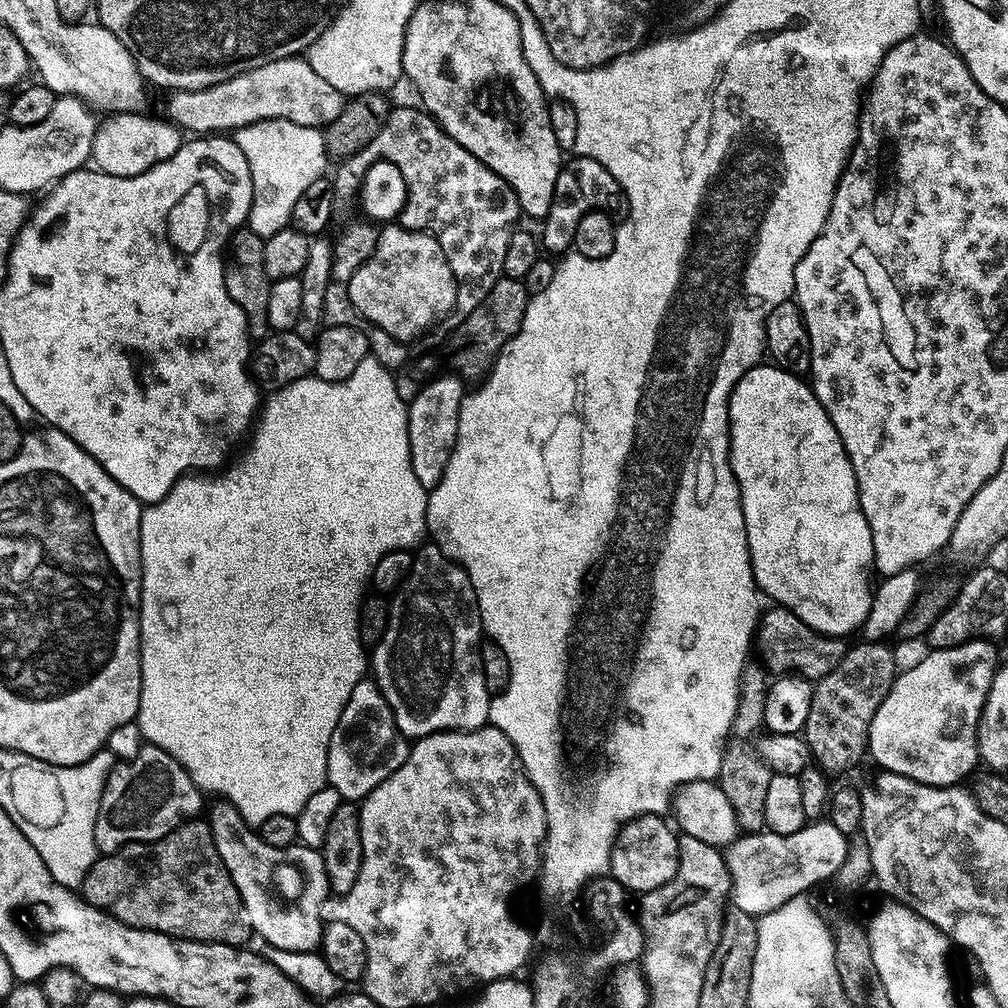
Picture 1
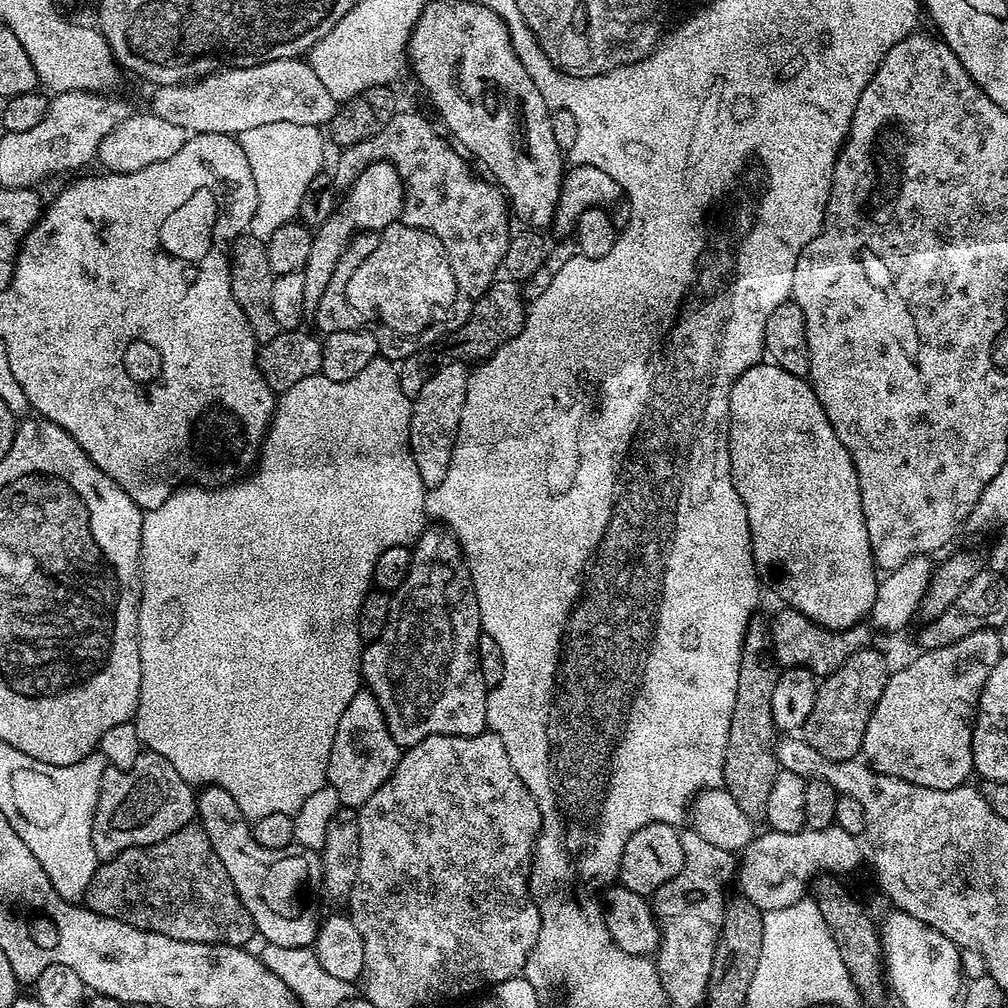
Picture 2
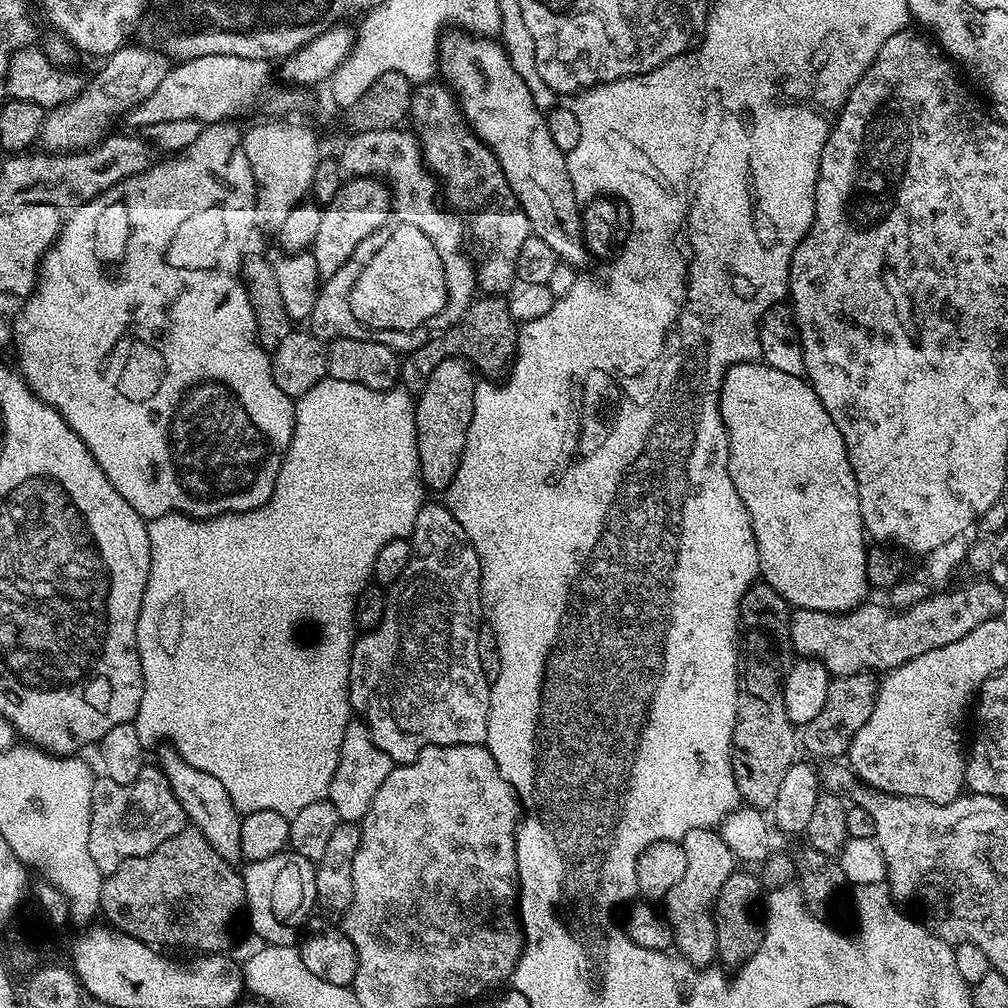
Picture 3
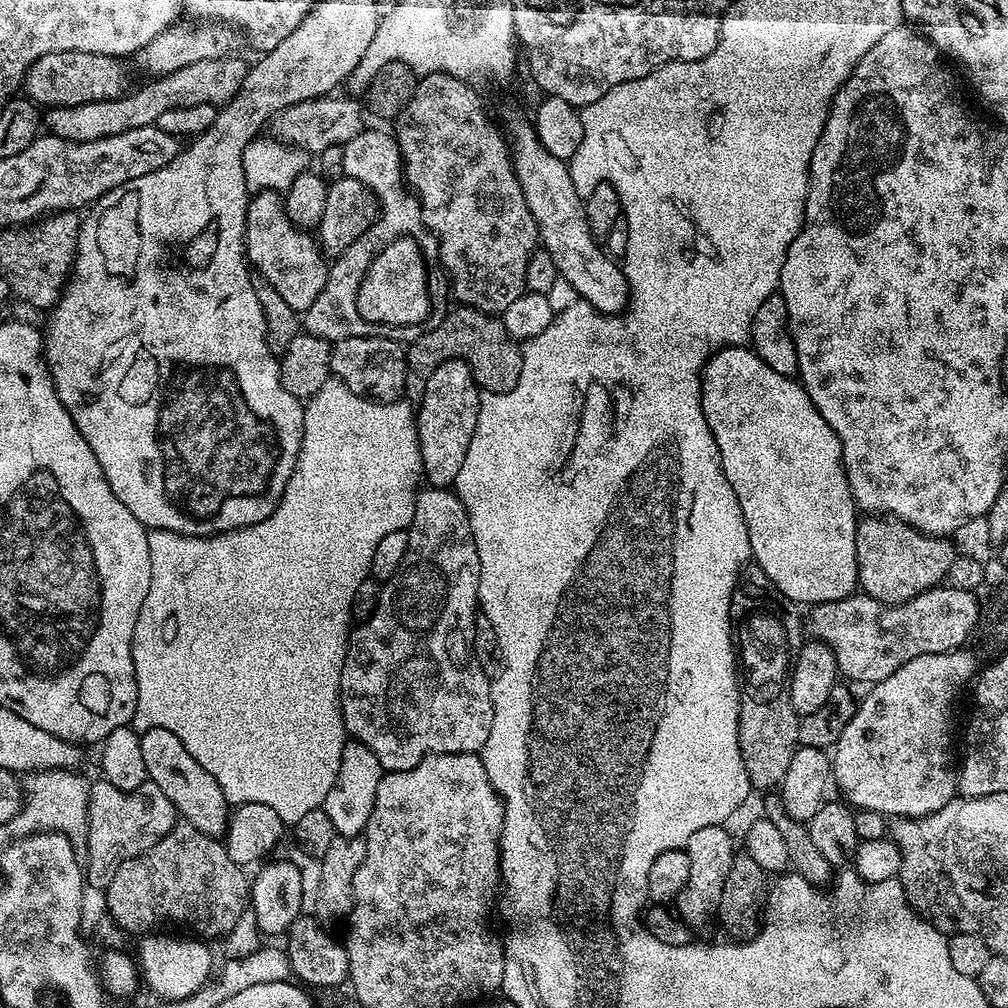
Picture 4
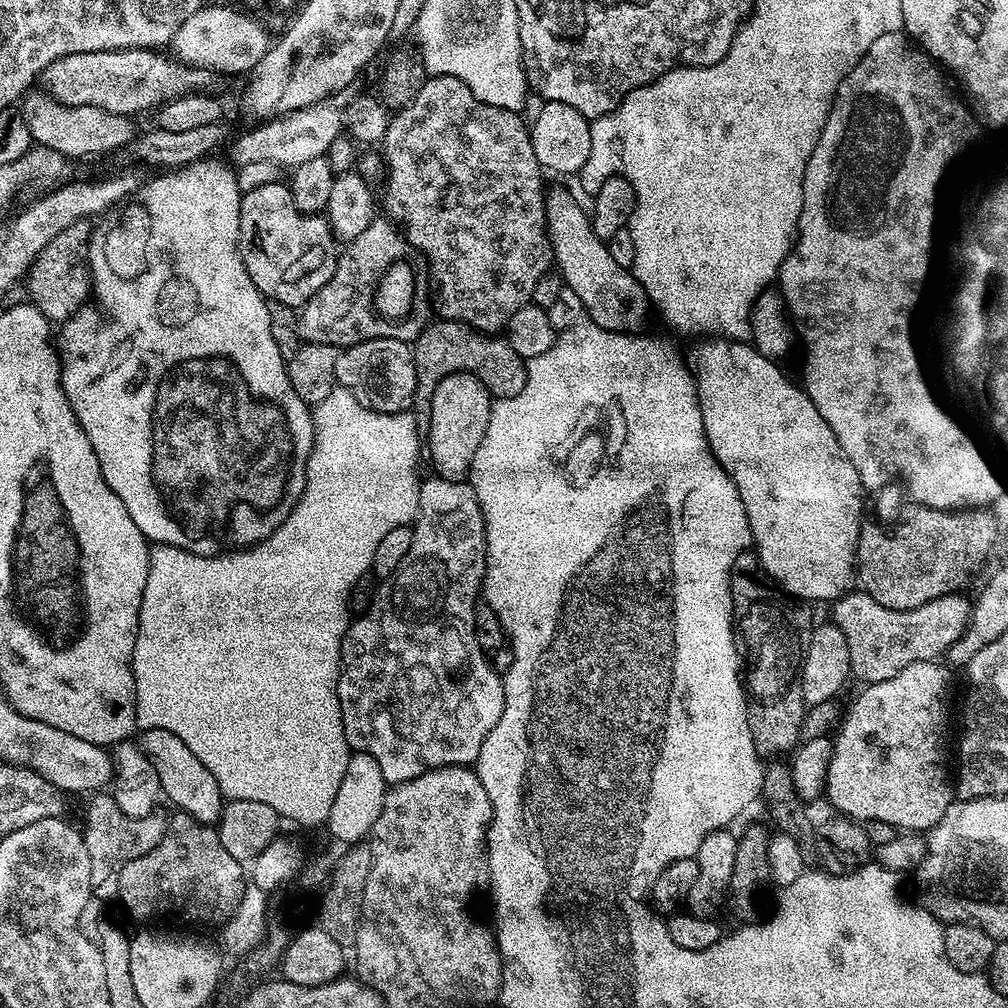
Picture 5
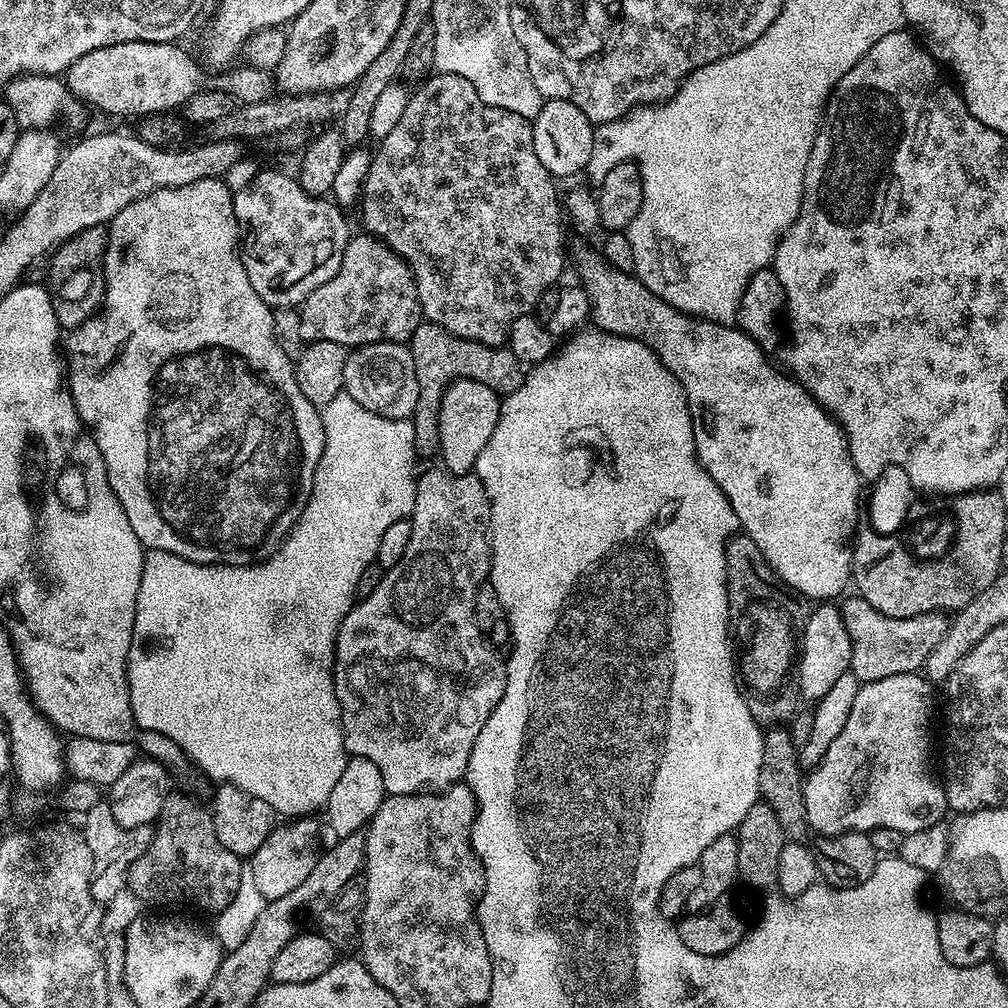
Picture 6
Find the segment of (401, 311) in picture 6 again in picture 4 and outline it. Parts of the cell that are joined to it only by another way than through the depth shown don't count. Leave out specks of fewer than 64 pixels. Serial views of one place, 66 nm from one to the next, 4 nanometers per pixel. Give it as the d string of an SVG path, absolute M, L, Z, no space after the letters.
M421 206L416 207L416 224L400 224L400 216L378 216L375 223L340 255L331 261L326 278L326 286L322 286L322 294L314 298L314 306L302 313L302 328L309 336L317 336L326 341L345 340L351 336L373 335L374 326L359 316L356 299L359 287L362 286L365 274L370 270L375 258L388 244L400 237L413 235L423 229Z

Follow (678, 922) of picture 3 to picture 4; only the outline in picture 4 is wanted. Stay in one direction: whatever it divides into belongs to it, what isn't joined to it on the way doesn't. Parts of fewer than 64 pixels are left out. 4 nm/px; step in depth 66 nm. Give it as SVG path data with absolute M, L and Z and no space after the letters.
M724 824L702 826L695 834L690 834L690 842L686 846L690 858L690 878L682 886L674 901L674 911L689 928L699 930L707 926L716 916L716 901L722 894L722 886L726 882L726 874L732 869L732 836Z

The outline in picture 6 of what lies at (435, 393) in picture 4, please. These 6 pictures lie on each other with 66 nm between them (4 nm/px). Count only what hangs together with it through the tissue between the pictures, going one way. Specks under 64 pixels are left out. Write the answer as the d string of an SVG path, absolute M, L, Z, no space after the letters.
M454 380L442 394L441 408L438 410L437 426L440 439L439 459L447 471L455 476L471 473L478 462L478 454L486 442L490 442L490 434L494 434L494 426L498 426L501 397L489 386L473 380Z

